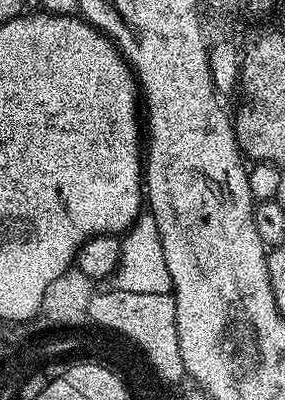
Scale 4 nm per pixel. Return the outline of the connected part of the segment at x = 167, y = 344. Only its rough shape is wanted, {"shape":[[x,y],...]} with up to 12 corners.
{"shape":[[92,293],[91,312],[177,380],[172,293]]}

